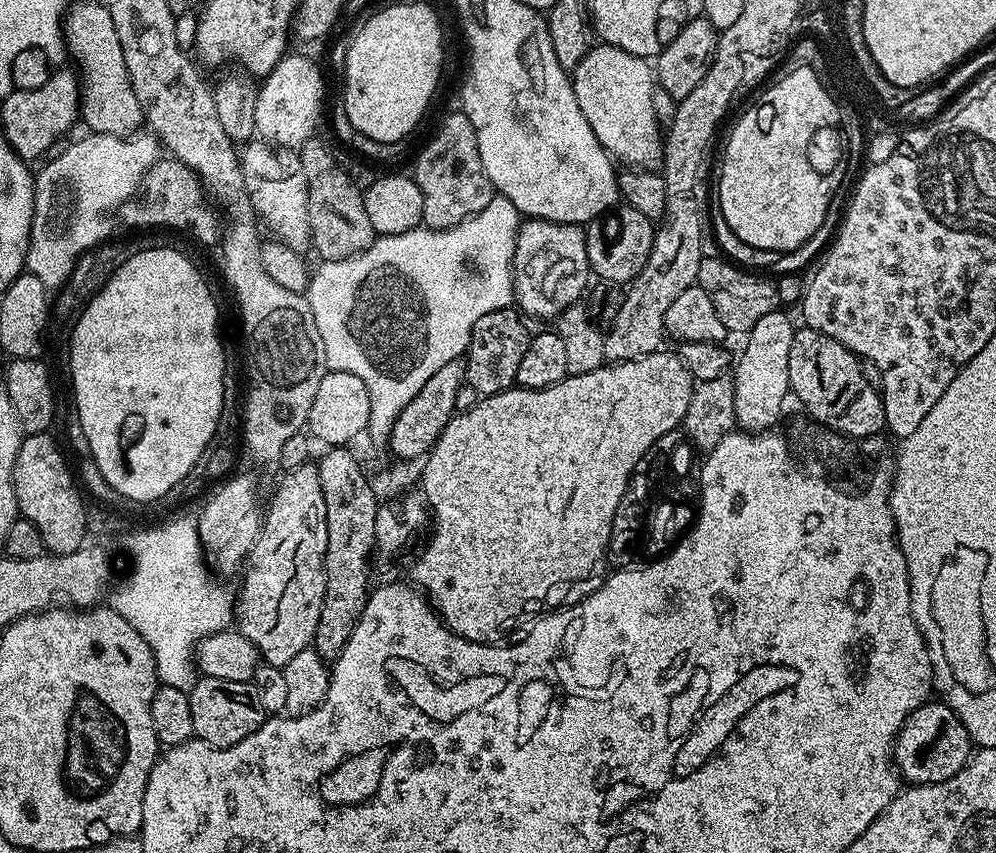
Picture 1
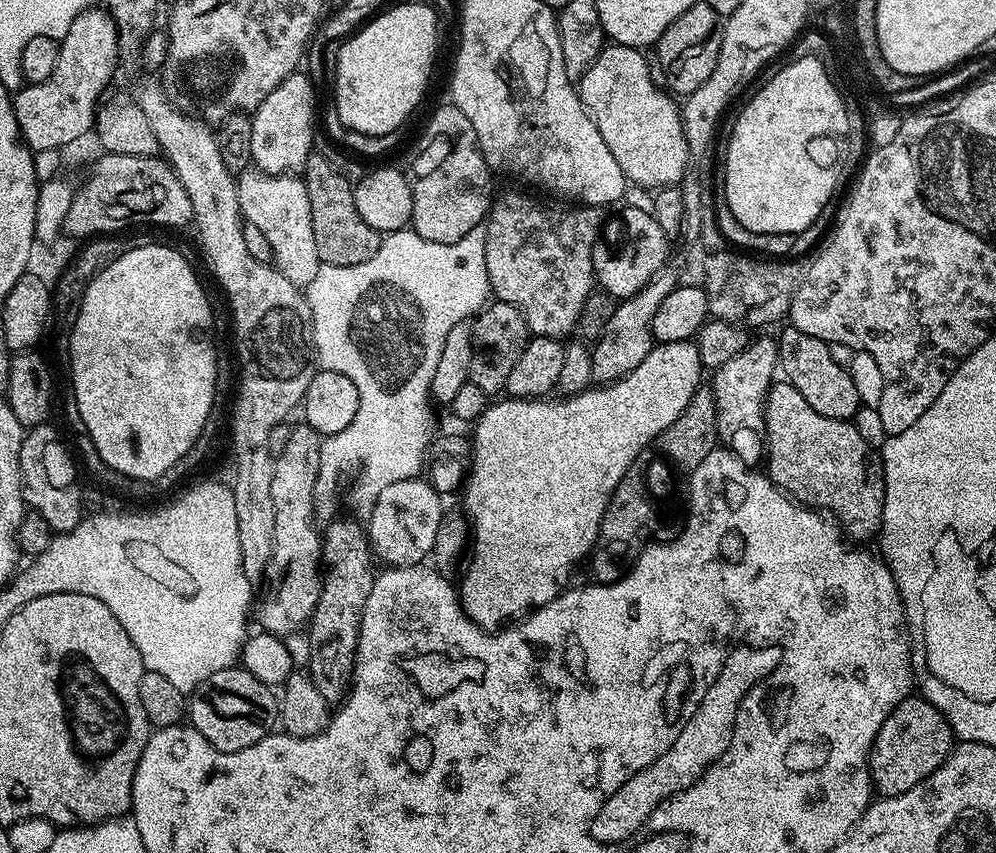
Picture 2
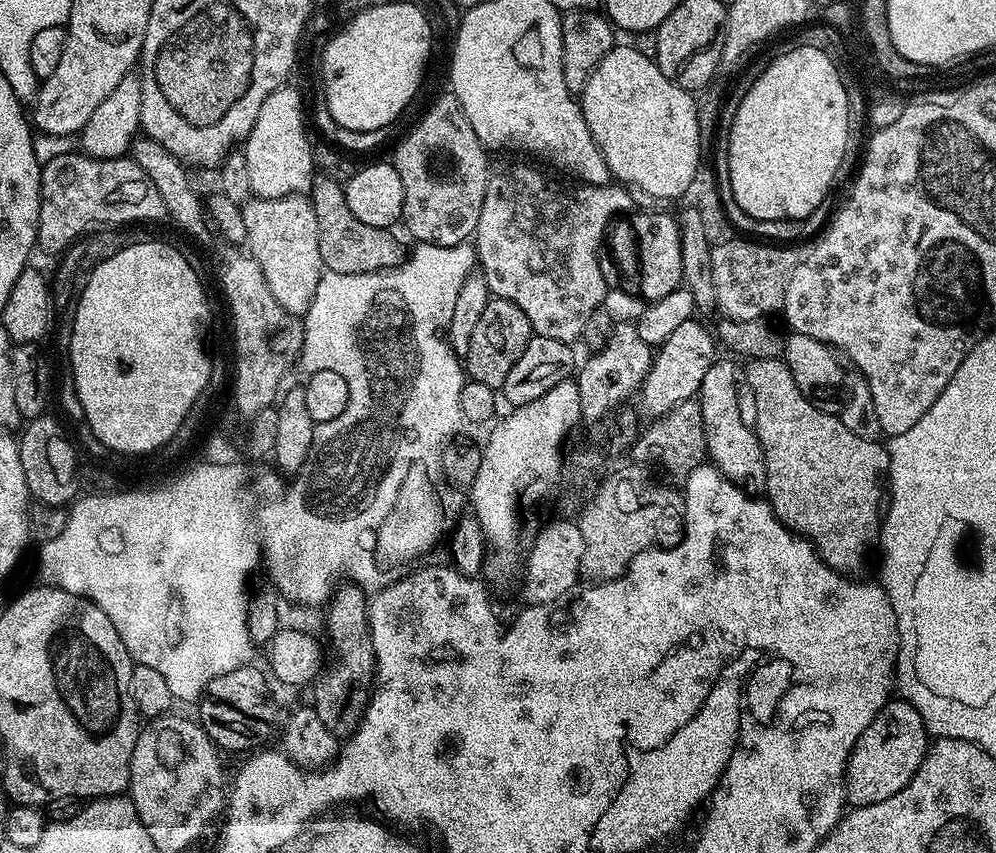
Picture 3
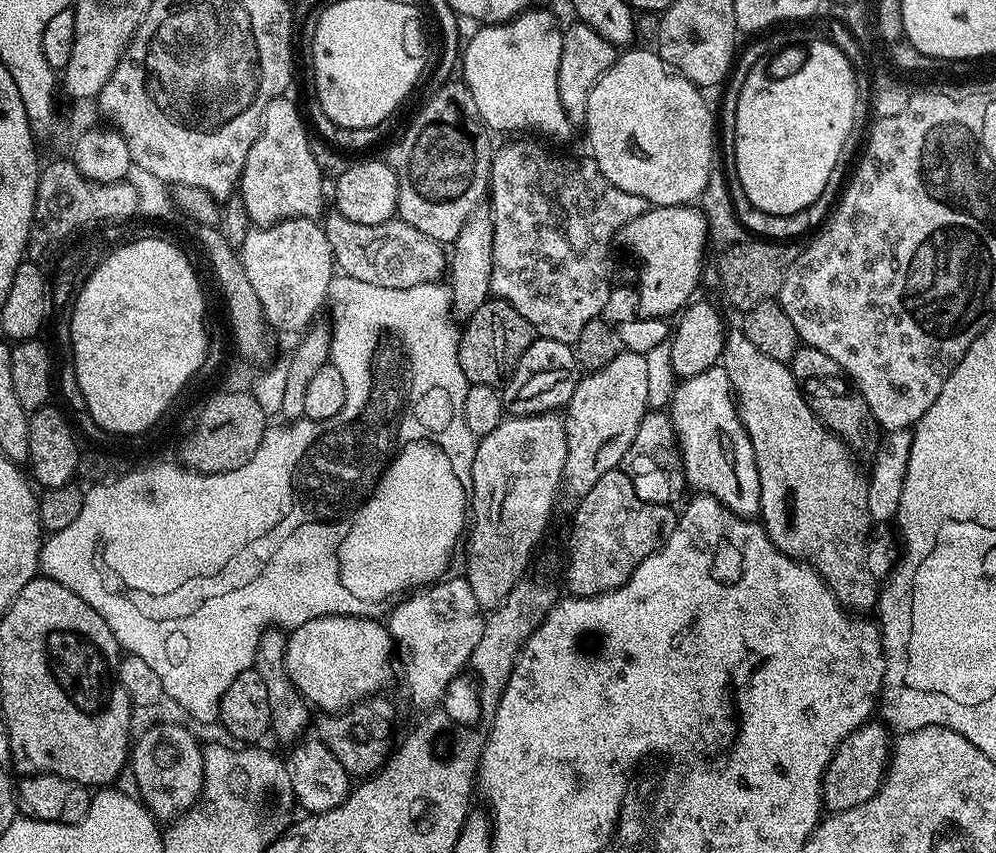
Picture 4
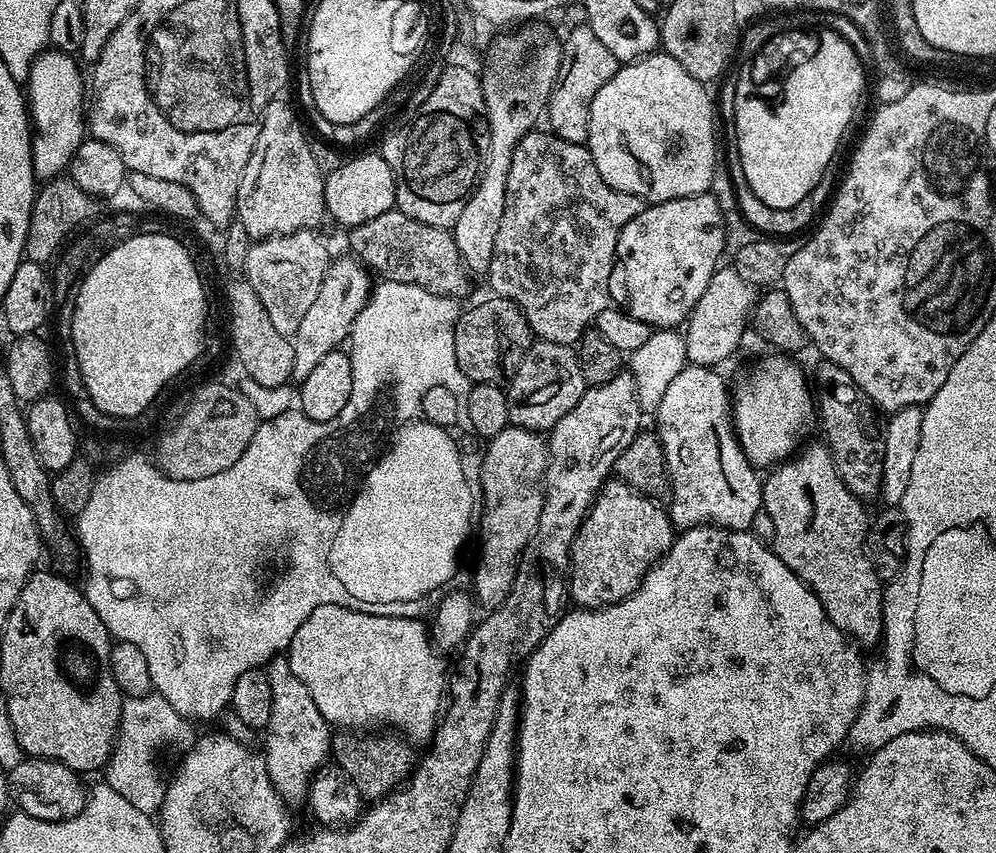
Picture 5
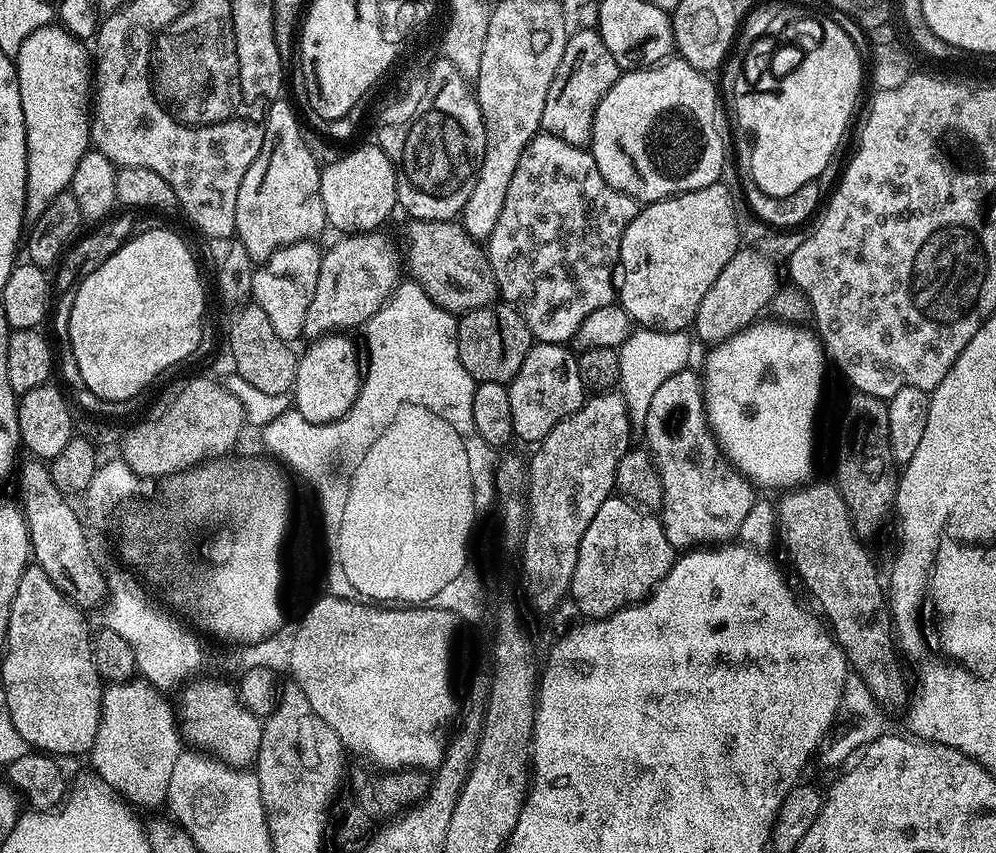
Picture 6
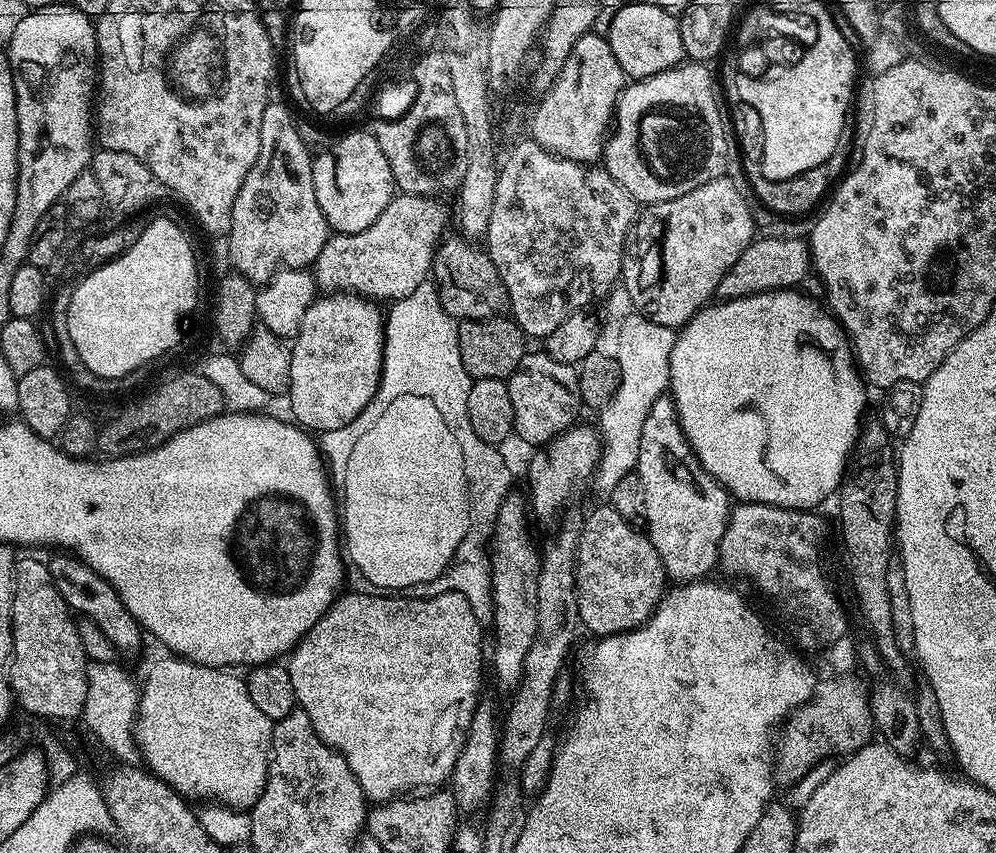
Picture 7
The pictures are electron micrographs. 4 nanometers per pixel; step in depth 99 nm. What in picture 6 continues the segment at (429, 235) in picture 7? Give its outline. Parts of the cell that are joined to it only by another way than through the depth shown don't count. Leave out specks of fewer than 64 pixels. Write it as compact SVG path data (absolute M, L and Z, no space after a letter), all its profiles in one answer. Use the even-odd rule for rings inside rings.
M383 231L361 232L348 234L333 246L329 252L325 251L320 257L320 269L318 270L318 290L314 294L314 302L310 302L310 311L306 313L306 326L304 336L319 338L335 330L352 330L355 324L367 325L369 316L387 302L388 297L396 291L401 283L400 268L402 272L402 256L396 253L392 240L383 236Z

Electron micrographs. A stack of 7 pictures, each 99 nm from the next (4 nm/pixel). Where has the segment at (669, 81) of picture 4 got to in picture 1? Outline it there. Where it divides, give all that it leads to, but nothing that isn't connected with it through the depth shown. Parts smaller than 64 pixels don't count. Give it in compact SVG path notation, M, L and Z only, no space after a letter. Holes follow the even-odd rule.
M600 42L588 51L586 58L578 62L570 75L578 107L582 114L586 114L590 130L594 130L608 155L624 166L655 169L664 158L665 137L654 114L654 102L650 102L654 72L649 61L643 56Z

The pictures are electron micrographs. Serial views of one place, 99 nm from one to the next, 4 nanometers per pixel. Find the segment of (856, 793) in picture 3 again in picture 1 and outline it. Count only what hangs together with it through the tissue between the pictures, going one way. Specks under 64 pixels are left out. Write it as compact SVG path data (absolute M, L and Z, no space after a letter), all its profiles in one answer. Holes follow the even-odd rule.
M929 702L919 704L900 727L894 745L894 763L909 785L933 784L954 778L958 770L968 765L973 751L970 734L966 726L962 726L958 714L954 714L946 703Z

